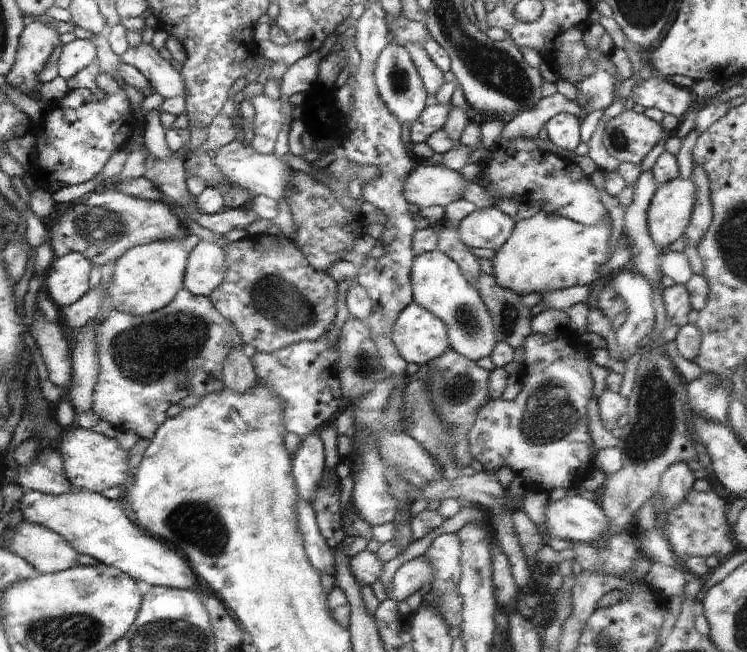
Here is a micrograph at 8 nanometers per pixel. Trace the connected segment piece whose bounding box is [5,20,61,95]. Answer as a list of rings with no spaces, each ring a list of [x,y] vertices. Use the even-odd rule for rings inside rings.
[[[29,20],[19,37],[18,51],[6,83],[22,93],[38,92],[38,75],[44,69],[53,50],[60,45],[57,30],[49,24]]]

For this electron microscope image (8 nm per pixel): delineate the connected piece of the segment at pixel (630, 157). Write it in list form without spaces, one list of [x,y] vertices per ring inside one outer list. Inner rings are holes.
[[[626,109],[606,124],[603,144],[618,163],[640,164],[662,137],[660,123]]]

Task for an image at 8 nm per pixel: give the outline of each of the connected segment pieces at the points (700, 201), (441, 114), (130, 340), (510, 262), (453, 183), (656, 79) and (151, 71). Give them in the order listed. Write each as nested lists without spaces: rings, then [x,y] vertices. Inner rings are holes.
[[[694,164],[692,183],[696,190],[696,203],[693,214],[684,232],[684,236],[690,244],[698,244],[706,235],[713,220],[713,207],[711,204],[711,191],[706,172],[700,165]]]
[[[430,101],[418,120],[410,126],[410,144],[424,144],[428,137],[445,126],[447,117],[451,114],[451,103],[438,104]]]
[[[181,289],[174,300],[172,300],[166,307],[143,316],[130,315],[128,313],[112,309],[112,312],[108,312],[108,314],[106,314],[106,318],[102,318],[102,322],[98,324],[96,332],[98,332],[98,360],[100,363],[100,372],[96,386],[94,387],[94,394],[92,394],[92,410],[96,413],[96,416],[100,418],[100,420],[110,422],[110,424],[118,431],[134,430],[140,439],[145,439],[148,441],[152,441],[152,438],[154,438],[158,428],[167,420],[166,412],[170,406],[175,404],[178,405],[182,399],[191,395],[196,395],[202,399],[207,395],[219,392],[221,389],[225,388],[222,382],[225,363],[229,358],[230,352],[235,347],[240,347],[243,345],[241,335],[237,332],[237,329],[234,328],[234,326],[226,320],[226,318],[222,316],[216,308],[214,308],[208,297],[203,295],[192,295],[185,289]],[[180,374],[187,377],[186,385],[179,385],[177,382]],[[209,376],[213,377],[211,381],[207,380]]]
[[[540,211],[532,218],[524,218],[515,222],[515,228],[508,241],[494,256],[494,278],[501,288],[509,289],[518,296],[530,298],[535,294],[547,291],[568,289],[575,285],[591,285],[601,278],[600,266],[609,261],[610,238],[613,226],[611,221],[597,223],[596,225],[582,225],[557,213]]]
[[[444,165],[416,166],[407,177],[403,194],[410,206],[419,210],[427,207],[444,209],[456,200],[463,199],[465,179],[458,171]]]
[[[658,74],[640,84],[634,92],[635,104],[660,110],[664,115],[672,114],[678,121],[685,119],[692,102],[689,89],[678,87]]]
[[[144,40],[119,57],[122,63],[137,68],[152,84],[151,88],[165,100],[184,97],[188,93],[180,72],[176,71],[171,62],[164,60],[160,53]]]

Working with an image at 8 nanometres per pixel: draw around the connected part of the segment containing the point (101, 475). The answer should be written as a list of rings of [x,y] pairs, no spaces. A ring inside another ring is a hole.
[[[82,427],[72,428],[60,440],[59,453],[64,462],[64,470],[71,484],[79,490],[100,493],[106,488],[123,488],[129,479],[128,450],[124,450],[116,439]]]

